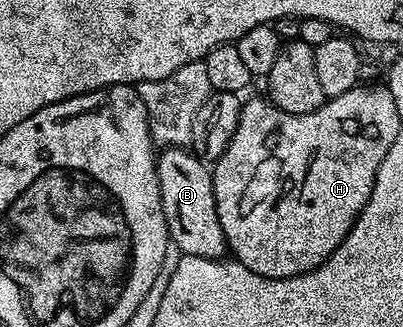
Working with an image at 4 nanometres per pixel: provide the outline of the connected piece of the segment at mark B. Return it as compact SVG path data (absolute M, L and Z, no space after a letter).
M181 146L163 149L157 155L158 183L160 184L160 204L164 208L164 220L170 233L170 241L180 248L183 254L200 256L201 258L227 257L226 237L224 228L220 228L220 216L216 212L216 196L214 195L214 175L211 167L202 159L197 158L194 151Z

